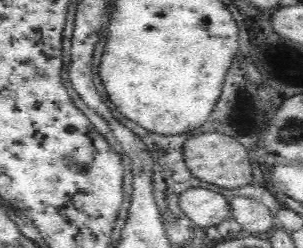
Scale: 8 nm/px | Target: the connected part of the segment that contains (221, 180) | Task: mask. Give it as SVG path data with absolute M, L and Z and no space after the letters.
M204 133L188 139L188 143L183 145L183 154L186 157L188 169L196 179L226 189L236 189L252 183L252 165L250 165L246 147L240 145L234 137L220 135L220 133Z

